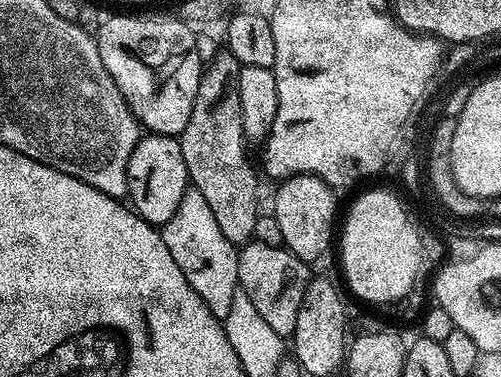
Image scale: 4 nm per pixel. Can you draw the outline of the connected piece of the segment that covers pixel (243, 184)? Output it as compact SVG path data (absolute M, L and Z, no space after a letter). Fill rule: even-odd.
M220 51L210 62L206 62L203 74L197 87L197 95L193 99L193 111L189 111L189 123L185 123L185 131L179 134L177 140L181 147L181 155L185 155L188 182L209 203L213 216L221 226L221 232L231 244L239 247L252 240L255 235L255 169L247 159L248 142L243 135L243 120L241 119L241 95L239 94L240 63L226 51Z

